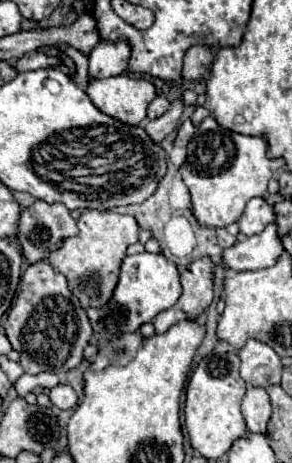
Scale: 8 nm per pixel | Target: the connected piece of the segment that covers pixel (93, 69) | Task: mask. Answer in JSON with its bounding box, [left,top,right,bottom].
[88,39,132,77]

